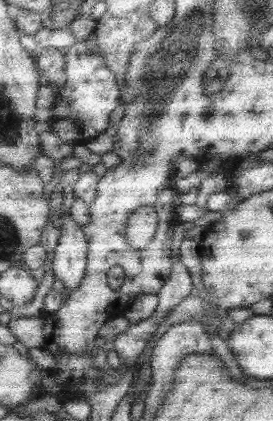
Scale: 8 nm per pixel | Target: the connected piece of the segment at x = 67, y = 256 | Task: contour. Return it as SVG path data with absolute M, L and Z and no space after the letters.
M62 213L62 238L56 248L53 261L55 278L64 283L67 295L81 287L87 277L90 257L89 239L81 226L72 217L72 213Z

